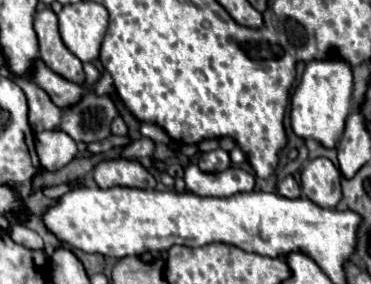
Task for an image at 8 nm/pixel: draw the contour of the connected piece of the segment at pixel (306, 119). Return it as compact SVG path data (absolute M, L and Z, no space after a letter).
M338 55L328 59L312 59L306 63L306 69L296 93L292 95L292 129L302 139L316 139L326 147L336 147L346 117L350 113L352 97L352 67Z

